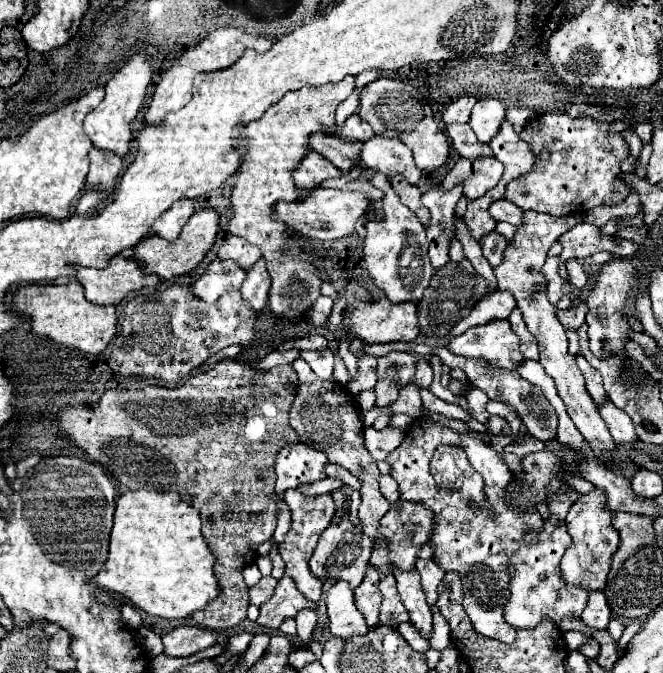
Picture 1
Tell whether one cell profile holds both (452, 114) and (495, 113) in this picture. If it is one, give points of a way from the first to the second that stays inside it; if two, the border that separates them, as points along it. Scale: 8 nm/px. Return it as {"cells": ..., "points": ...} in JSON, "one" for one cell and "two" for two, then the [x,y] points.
{"cells":"two","points":[[468,123],[468,121],[470,120],[470,115],[473,106],[475,106],[475,104],[478,102],[478,99]]}

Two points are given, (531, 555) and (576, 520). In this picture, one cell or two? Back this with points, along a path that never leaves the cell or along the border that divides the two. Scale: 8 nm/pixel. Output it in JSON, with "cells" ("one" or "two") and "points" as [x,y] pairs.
{"cells":"two","points":[[564,523],[569,536],[572,538],[572,542],[561,560],[560,575],[565,584],[589,591]]}

